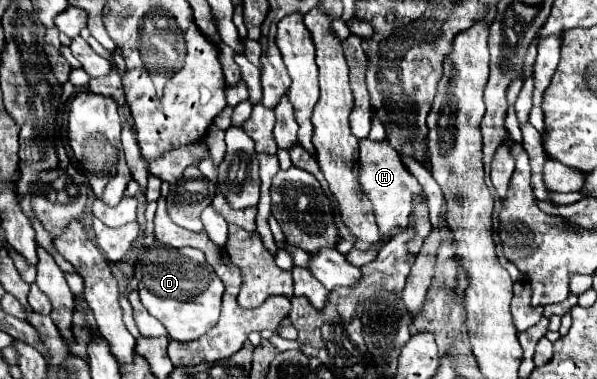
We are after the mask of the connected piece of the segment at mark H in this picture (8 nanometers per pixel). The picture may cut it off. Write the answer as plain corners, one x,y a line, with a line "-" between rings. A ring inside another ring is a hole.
369,138
361,140
359,142
359,160
357,160
357,164
359,164
359,184
361,184
361,190
367,194
369,202
373,206
373,214
375,214
377,226
379,226
379,236
381,238
393,238
401,230
409,228
409,218
415,216
415,236
407,244
407,254
419,256
421,246
427,240
427,236
431,234
433,226
429,222
427,204
419,202
417,206
413,206
413,198
423,192
419,182
415,180
415,176
411,176
407,172
401,158
387,144
387,140
383,140
383,142
373,142

